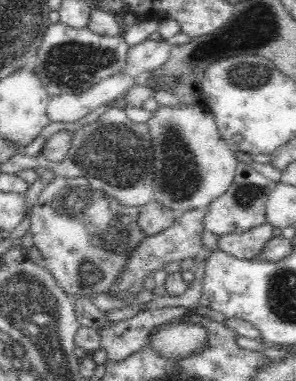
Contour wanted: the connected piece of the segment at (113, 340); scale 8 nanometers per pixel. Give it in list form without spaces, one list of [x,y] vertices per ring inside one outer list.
[[[160,307],[160,309],[146,309],[134,317],[122,321],[110,322],[102,327],[94,327],[101,337],[101,349],[107,353],[107,359],[118,361],[134,351],[138,351],[148,331],[154,325],[160,325],[164,321],[172,321],[174,317],[182,315],[186,311],[183,307]]]

